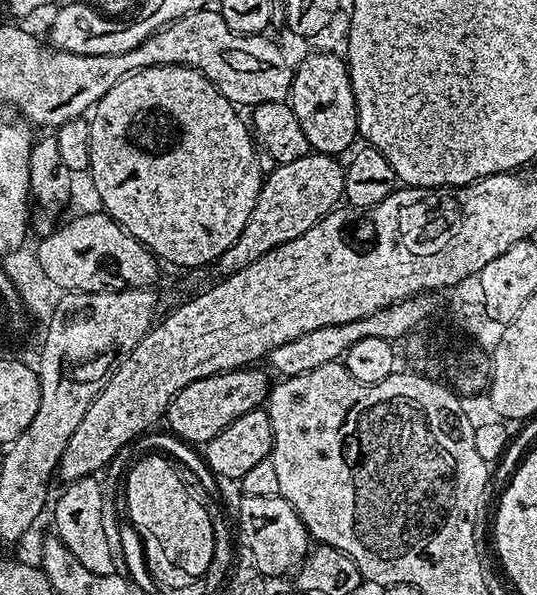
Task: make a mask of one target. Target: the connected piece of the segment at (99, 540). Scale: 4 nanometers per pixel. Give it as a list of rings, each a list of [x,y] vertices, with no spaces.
[[[96,476],[81,477],[78,481],[70,481],[64,486],[61,498],[53,509],[53,525],[56,537],[87,567],[87,571],[95,571],[95,575],[111,575],[118,572],[115,559],[111,559],[111,547],[107,544],[103,532],[103,485],[97,482]]]

